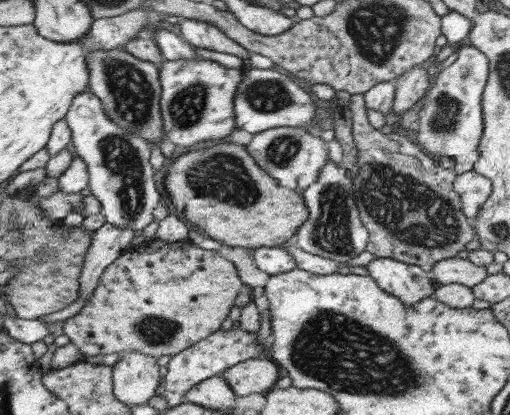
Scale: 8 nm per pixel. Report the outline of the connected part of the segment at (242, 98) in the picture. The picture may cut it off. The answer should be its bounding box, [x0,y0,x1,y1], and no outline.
[234,69,318,134]

